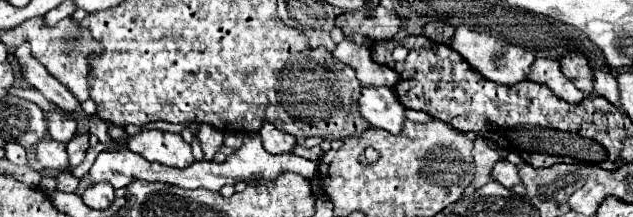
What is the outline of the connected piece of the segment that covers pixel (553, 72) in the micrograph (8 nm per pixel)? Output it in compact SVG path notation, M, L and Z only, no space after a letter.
M547 57L535 59L527 77L531 81L547 85L559 99L567 103L579 103L581 99L585 99L585 95L561 73L561 65L555 59L547 59Z

